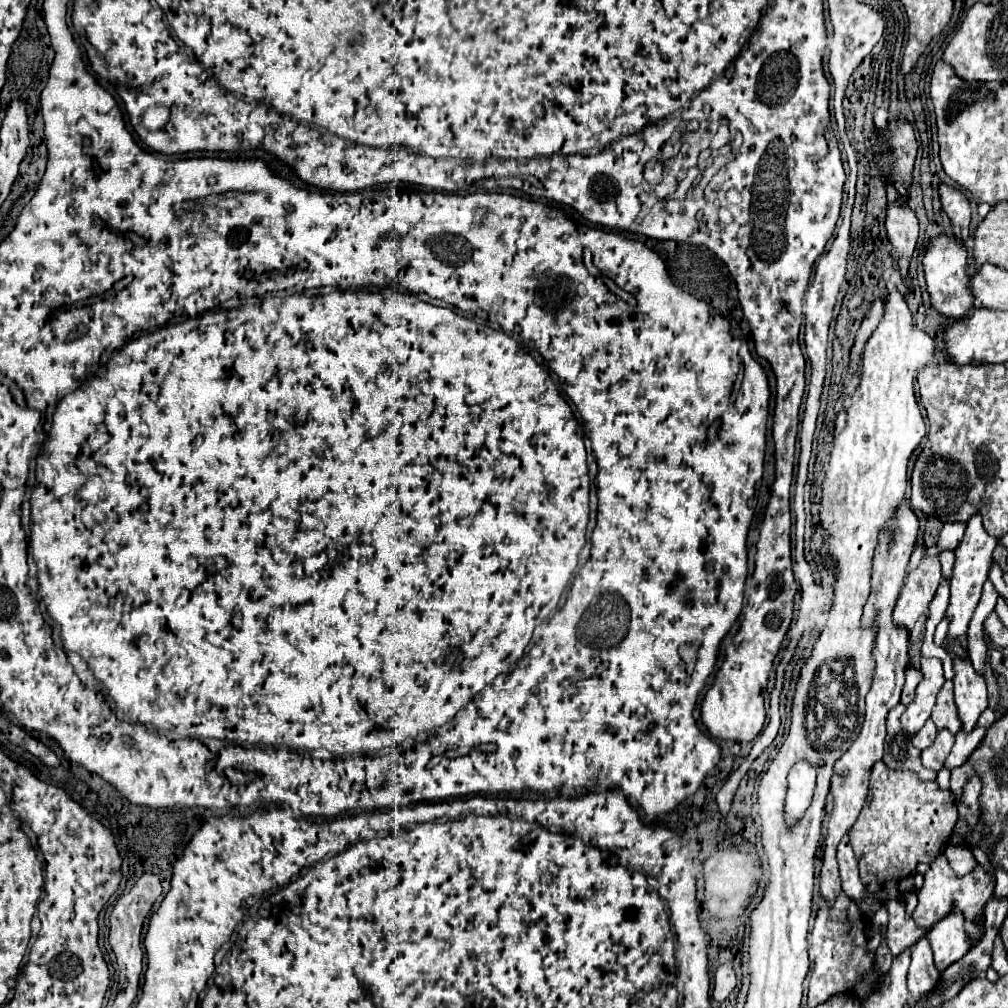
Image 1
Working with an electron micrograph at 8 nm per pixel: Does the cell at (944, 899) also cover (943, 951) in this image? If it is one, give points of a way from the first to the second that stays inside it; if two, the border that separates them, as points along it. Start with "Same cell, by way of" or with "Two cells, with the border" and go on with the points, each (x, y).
Two cells, with the border (928, 931), (933, 929), (937, 922), (949, 917), (949, 914), (952, 914), (954, 909), (958, 909), (962, 913), (964, 925)

